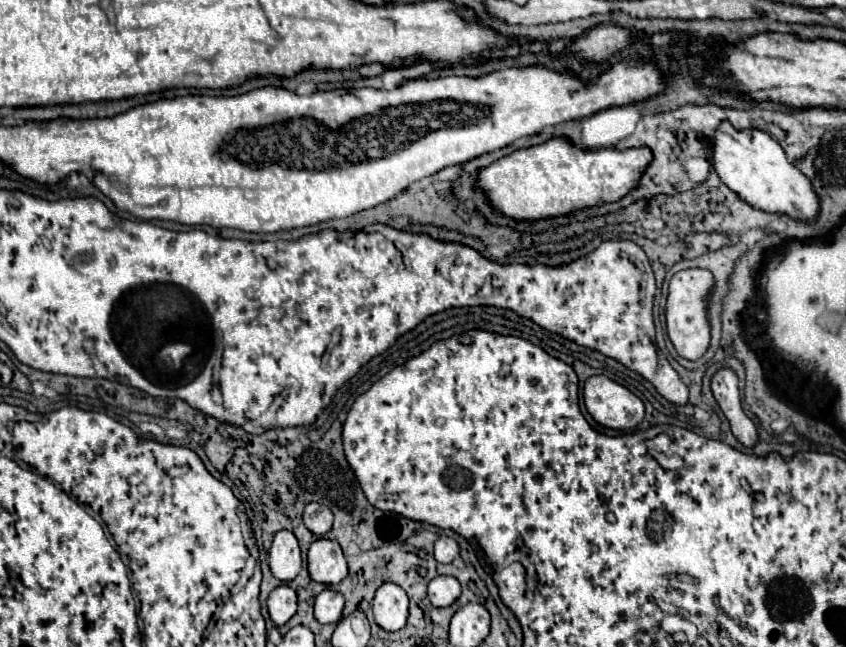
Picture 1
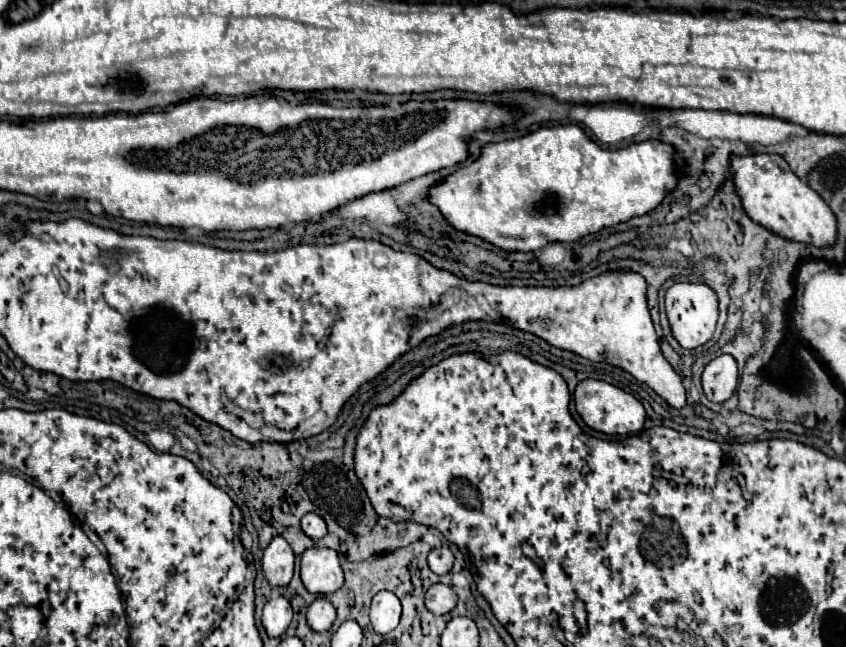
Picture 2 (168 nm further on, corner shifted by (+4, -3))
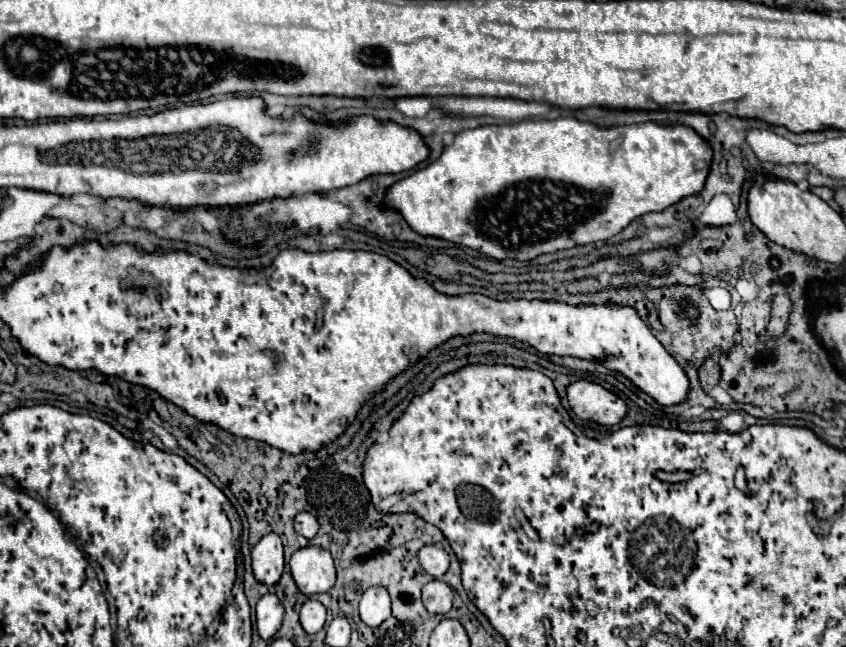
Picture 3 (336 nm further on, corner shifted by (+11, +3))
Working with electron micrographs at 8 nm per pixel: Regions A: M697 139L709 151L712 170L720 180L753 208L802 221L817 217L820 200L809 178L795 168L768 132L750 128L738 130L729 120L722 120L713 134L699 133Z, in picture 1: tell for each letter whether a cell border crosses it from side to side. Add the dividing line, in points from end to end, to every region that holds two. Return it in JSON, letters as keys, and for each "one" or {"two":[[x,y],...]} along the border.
{"A":"one"}

